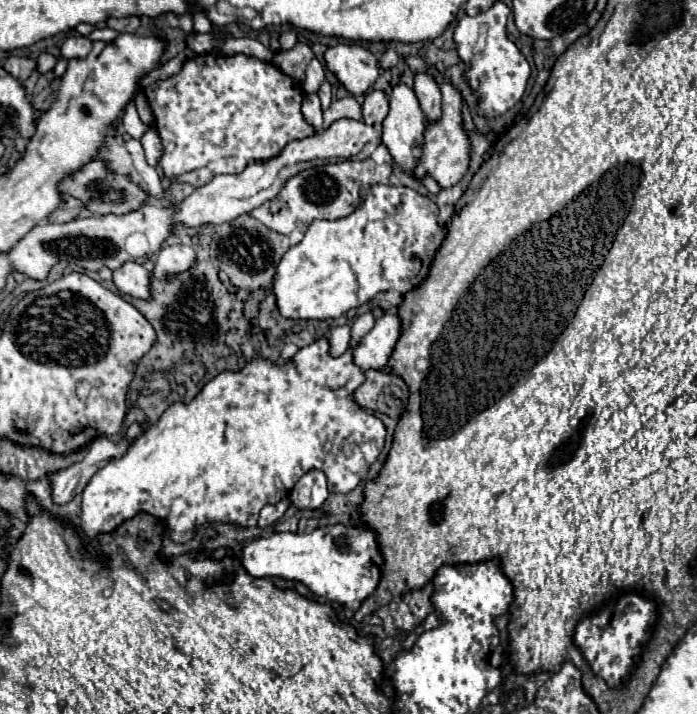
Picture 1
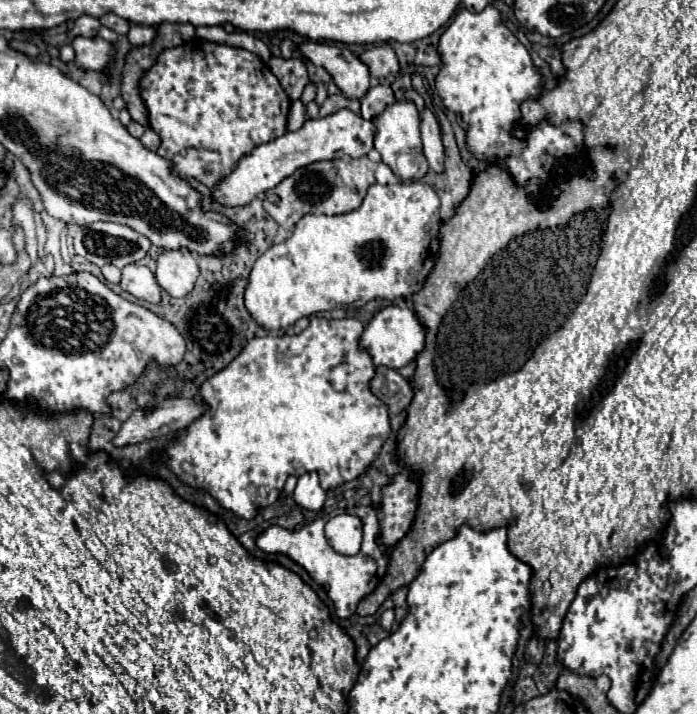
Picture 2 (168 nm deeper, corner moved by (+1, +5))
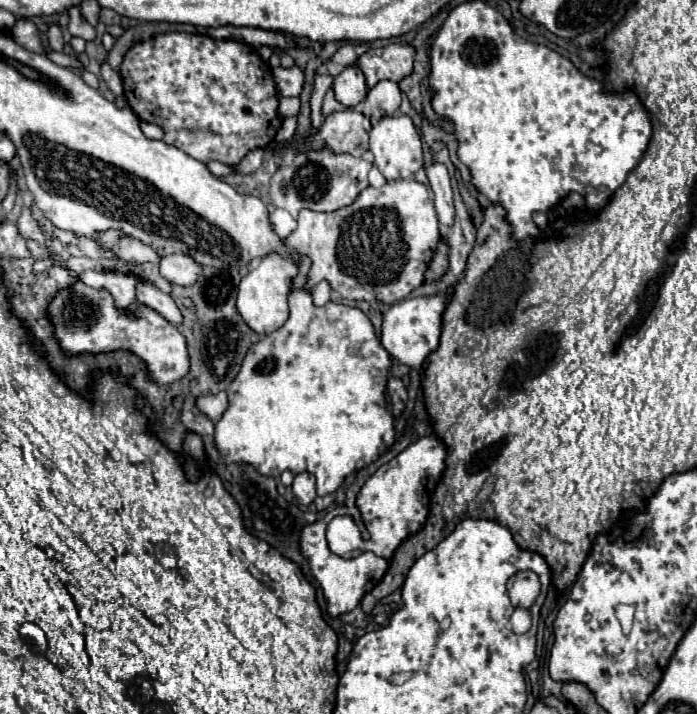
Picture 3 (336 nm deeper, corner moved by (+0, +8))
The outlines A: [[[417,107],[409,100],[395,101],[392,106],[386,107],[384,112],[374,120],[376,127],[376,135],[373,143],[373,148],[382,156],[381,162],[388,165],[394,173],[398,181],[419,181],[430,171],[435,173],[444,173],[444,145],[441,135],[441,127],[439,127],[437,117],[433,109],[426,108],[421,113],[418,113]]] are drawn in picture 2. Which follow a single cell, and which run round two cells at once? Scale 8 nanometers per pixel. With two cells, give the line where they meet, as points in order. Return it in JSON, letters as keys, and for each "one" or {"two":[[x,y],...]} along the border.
{"A":{"two":[[420,115],[420,147],[430,170]]}}

